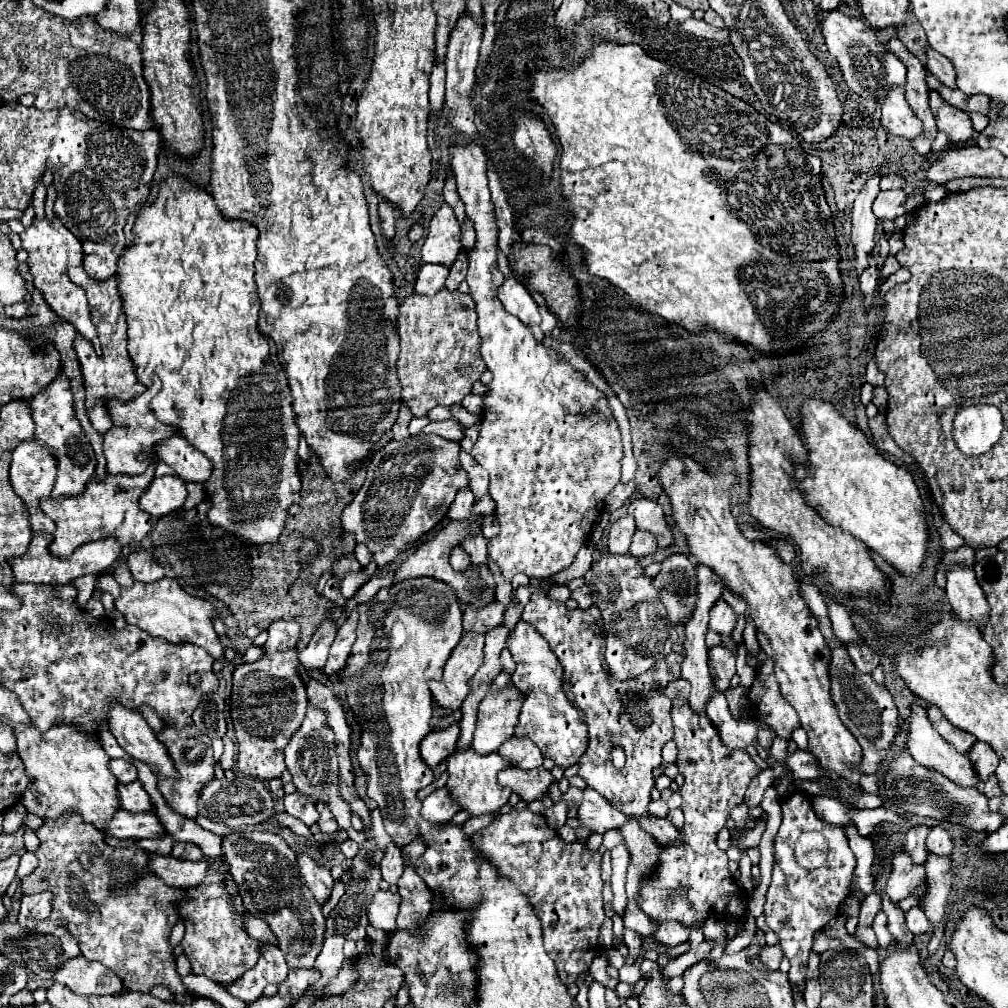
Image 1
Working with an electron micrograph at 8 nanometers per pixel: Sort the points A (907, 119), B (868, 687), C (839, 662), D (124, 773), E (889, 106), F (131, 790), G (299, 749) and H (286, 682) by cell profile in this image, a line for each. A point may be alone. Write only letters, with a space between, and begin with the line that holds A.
A E
B C
D
F
G
H

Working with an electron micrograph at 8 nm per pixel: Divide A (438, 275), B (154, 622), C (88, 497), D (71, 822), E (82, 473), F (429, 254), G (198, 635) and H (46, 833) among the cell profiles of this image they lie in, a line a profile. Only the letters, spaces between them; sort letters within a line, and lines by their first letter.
A
B G
C
D H
E
F

